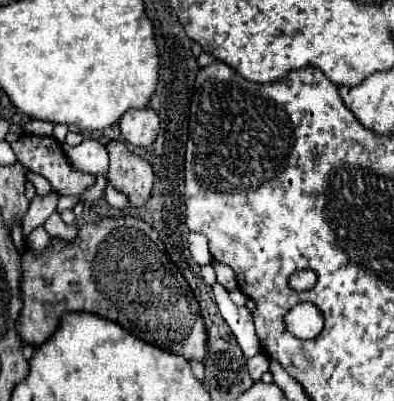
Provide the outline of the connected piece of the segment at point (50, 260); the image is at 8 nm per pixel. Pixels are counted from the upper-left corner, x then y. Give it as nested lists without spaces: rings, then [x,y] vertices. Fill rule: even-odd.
[[[104,217],[96,221],[100,225],[88,223],[78,229],[72,243],[64,239],[50,239],[48,247],[34,255],[30,249],[22,253],[22,311],[18,317],[18,335],[24,343],[42,345],[58,327],[58,321],[68,311],[88,311],[98,313],[106,319],[120,323],[126,331],[138,339],[152,343],[186,359],[204,359],[206,355],[206,331],[198,309],[198,303],[188,291],[188,283],[168,259],[160,235],[138,217]]]

